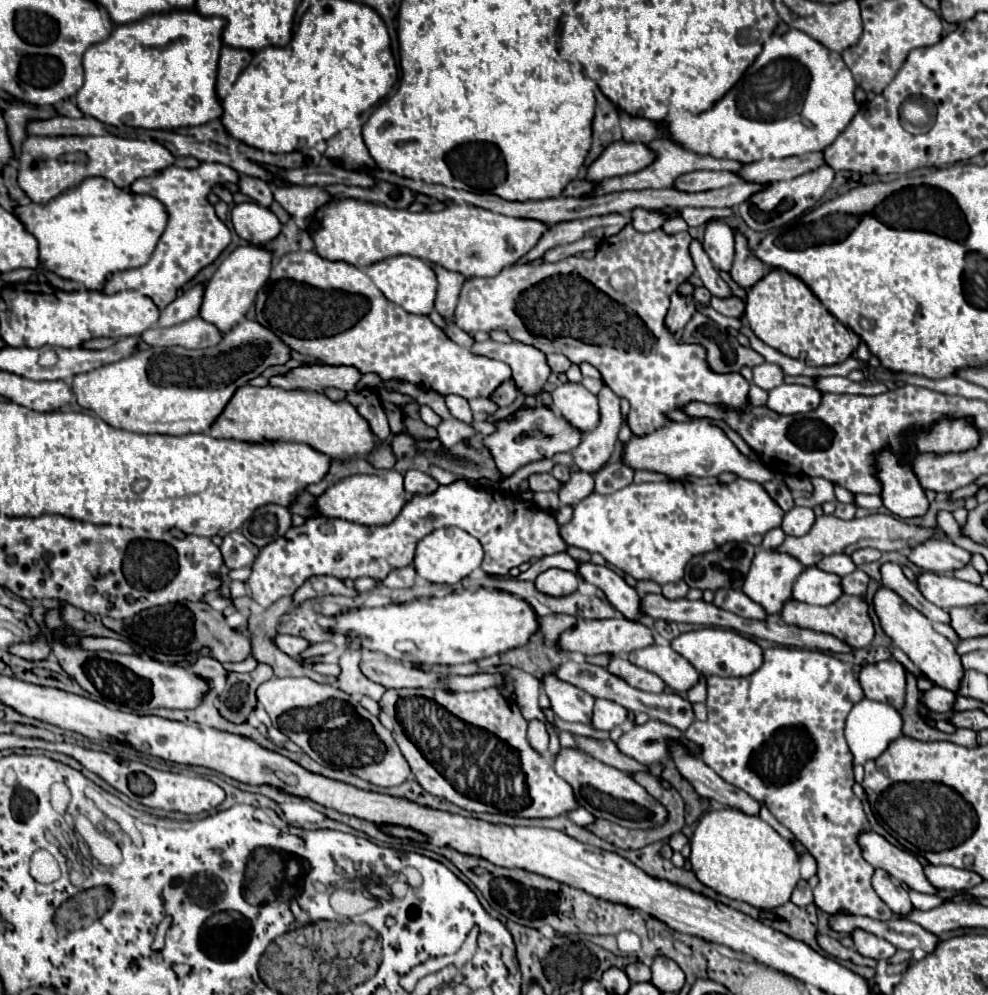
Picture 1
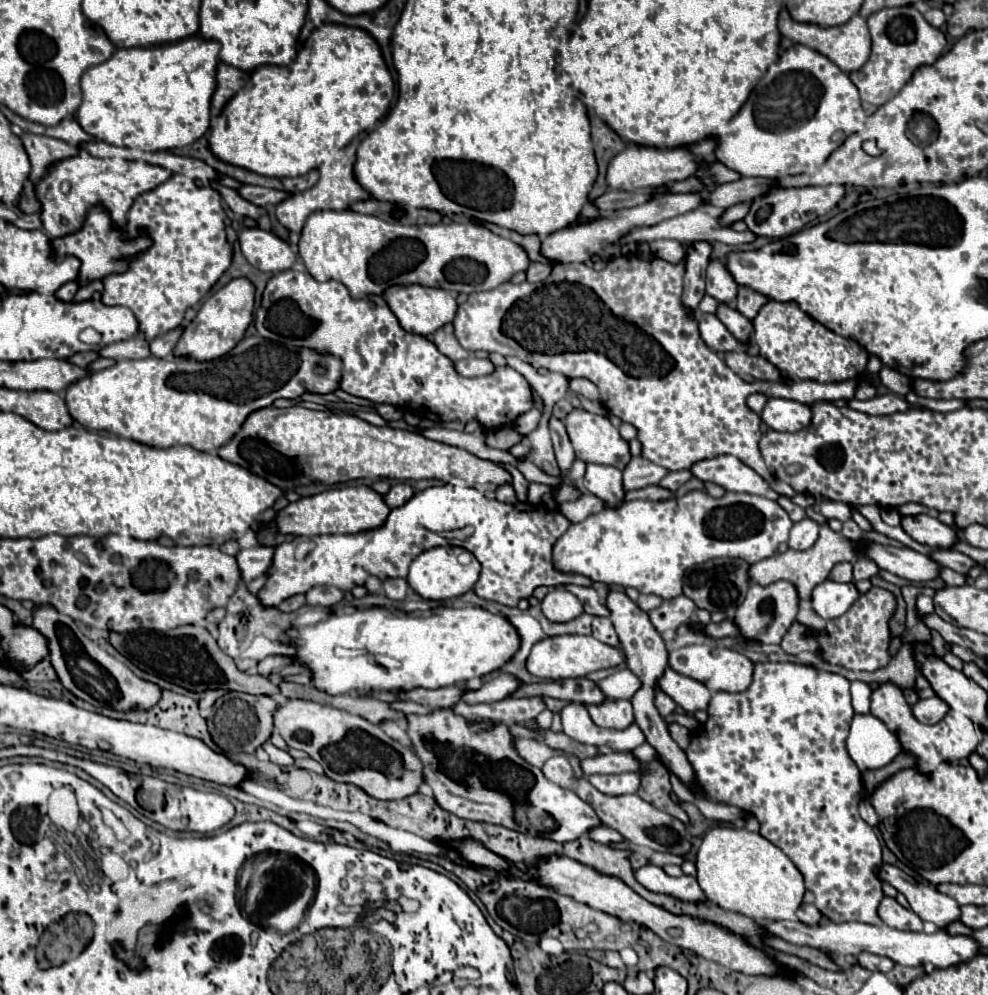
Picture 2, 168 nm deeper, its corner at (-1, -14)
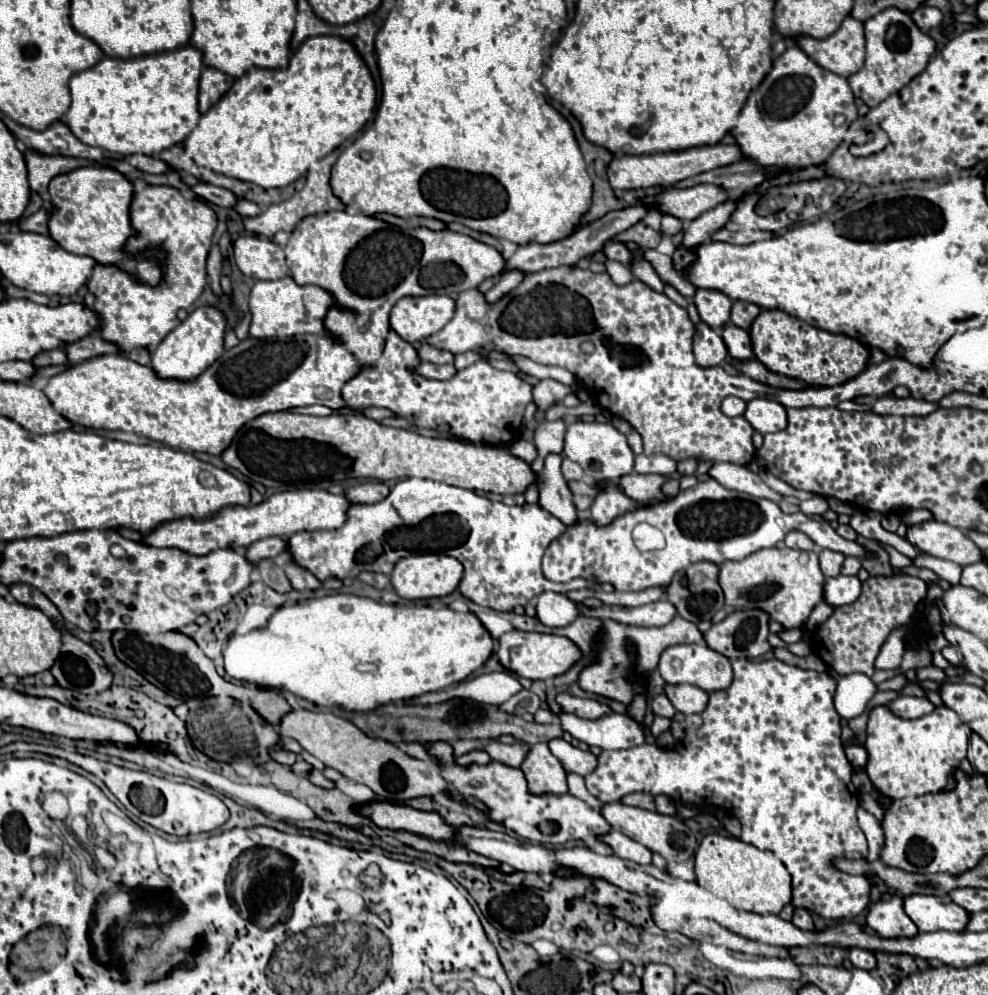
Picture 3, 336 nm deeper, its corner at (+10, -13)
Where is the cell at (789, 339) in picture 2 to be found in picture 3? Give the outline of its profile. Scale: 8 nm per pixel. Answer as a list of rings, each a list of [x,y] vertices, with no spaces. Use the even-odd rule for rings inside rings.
[[[764,309],[750,327],[752,351],[770,371],[800,379],[812,387],[834,387],[856,377],[868,365],[868,347],[846,335],[834,335],[808,325],[780,309]]]

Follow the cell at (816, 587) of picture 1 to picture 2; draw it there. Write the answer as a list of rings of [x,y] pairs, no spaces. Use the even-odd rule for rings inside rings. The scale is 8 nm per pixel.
[[[825,580],[823,584],[819,584],[813,590],[811,606],[821,618],[831,620],[831,618],[837,618],[837,616],[845,614],[859,596],[861,594],[859,594],[859,590],[855,588],[853,582],[841,584],[841,582]]]

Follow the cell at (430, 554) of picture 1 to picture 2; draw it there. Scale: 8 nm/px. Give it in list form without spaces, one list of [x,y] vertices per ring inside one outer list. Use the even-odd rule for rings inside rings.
[[[439,546],[439,548],[433,548],[433,550],[421,552],[411,562],[409,576],[407,576],[409,586],[425,600],[447,600],[447,598],[463,596],[479,580],[481,564],[477,562],[475,556],[471,556],[471,560],[467,564],[461,564],[461,560],[459,560],[461,554],[467,554],[467,552],[463,548],[453,548],[453,546]]]

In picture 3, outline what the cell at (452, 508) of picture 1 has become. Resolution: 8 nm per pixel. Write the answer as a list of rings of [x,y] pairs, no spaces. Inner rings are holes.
[[[404,479],[398,481],[390,495],[374,505],[352,505],[348,511],[348,521],[334,531],[302,531],[294,533],[286,539],[286,551],[292,555],[292,561],[304,569],[308,569],[320,581],[330,577],[336,579],[358,579],[362,571],[374,571],[390,575],[394,565],[406,557],[416,553],[444,553],[456,557],[464,565],[464,577],[460,581],[460,593],[484,607],[496,611],[512,611],[516,605],[528,605],[528,601],[542,591],[568,593],[572,589],[584,589],[584,579],[572,579],[570,583],[554,583],[542,575],[540,561],[550,545],[566,525],[558,521],[554,515],[546,513],[540,505],[504,505],[498,501],[490,501],[484,495],[474,491],[466,491],[460,487],[452,487],[438,481],[428,479]]]

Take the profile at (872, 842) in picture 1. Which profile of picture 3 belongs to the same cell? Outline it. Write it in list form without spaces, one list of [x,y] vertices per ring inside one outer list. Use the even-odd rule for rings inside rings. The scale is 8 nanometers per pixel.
[[[910,895],[902,899],[906,915],[920,931],[964,931],[966,927],[966,909],[954,905],[946,895]]]

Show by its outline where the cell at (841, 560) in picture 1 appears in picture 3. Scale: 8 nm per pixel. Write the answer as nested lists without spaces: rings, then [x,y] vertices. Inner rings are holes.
[[[830,549],[820,551],[820,569],[822,569],[824,577],[838,577],[842,563],[844,563],[842,553],[836,553],[836,551],[830,551]]]

